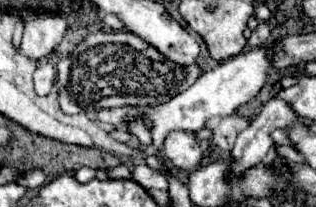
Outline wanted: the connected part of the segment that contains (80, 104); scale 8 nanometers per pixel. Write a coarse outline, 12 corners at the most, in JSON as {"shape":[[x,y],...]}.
{"shape":[[95,32],[57,64],[65,114],[157,106],[199,78],[139,36]]}

